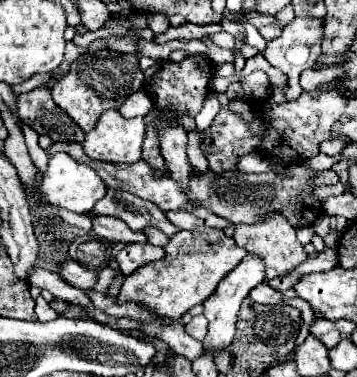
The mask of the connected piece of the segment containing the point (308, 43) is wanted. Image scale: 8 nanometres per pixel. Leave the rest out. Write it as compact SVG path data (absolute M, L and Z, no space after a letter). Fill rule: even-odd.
M295 17L285 29L283 33L267 43L267 49L263 51L263 57L275 67L281 69L288 77L288 88L286 88L285 97L288 100L294 100L302 93L299 84L299 75L303 69L311 67L315 63L315 59L321 53L321 33L323 31L323 19L311 19L311 17Z

